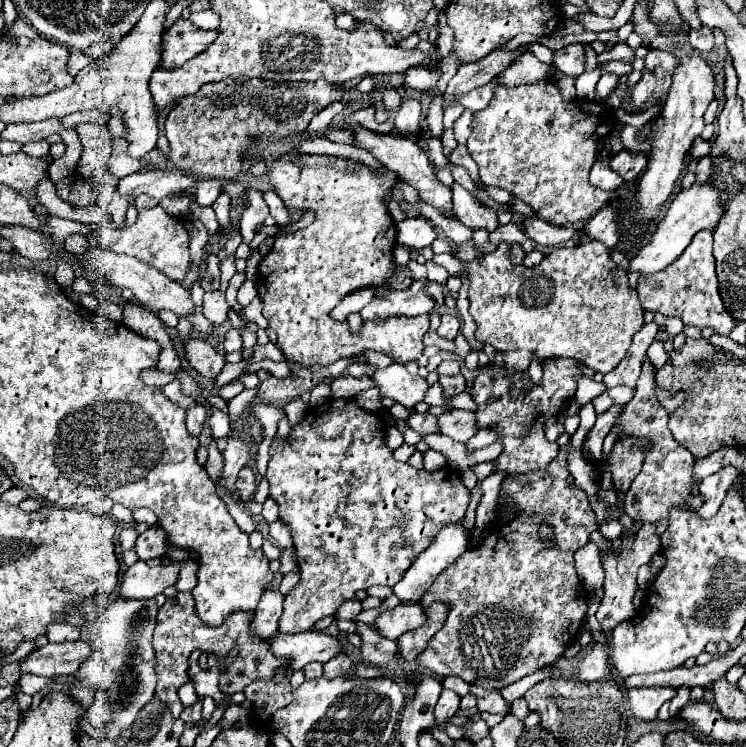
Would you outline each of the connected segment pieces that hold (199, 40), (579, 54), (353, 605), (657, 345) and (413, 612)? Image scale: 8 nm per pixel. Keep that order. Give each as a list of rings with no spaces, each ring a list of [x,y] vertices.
[[[178,19],[170,27],[170,31],[166,31],[160,67],[172,69],[172,67],[182,65],[184,61],[196,57],[218,37],[218,33],[220,33],[220,29],[204,31],[204,29],[196,27],[192,21]]]
[[[572,43],[554,53],[552,63],[560,73],[578,77],[586,71],[586,43]]]
[[[350,599],[350,601],[346,601],[346,603],[338,609],[336,617],[338,617],[338,619],[354,619],[360,611],[362,611],[360,601],[358,601],[358,599]]]
[[[654,341],[648,349],[647,355],[656,369],[662,367],[667,359],[667,353],[664,349],[664,343],[661,341]]]
[[[418,603],[416,605],[398,605],[394,609],[382,611],[374,621],[374,629],[388,639],[398,639],[402,633],[422,627],[424,623],[426,623],[426,615],[424,615],[422,605],[418,605]]]

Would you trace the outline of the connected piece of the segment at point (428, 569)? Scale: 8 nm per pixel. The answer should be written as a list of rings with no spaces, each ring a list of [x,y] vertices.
[[[462,521],[442,527],[440,533],[434,537],[432,545],[418,555],[418,559],[412,563],[412,567],[404,573],[402,581],[398,581],[398,583],[392,587],[392,589],[394,589],[394,595],[396,595],[400,601],[418,601],[418,599],[428,591],[428,587],[434,583],[434,579],[436,579],[448,565],[456,563],[456,559],[468,549],[468,537],[470,537],[470,531],[462,525]]]

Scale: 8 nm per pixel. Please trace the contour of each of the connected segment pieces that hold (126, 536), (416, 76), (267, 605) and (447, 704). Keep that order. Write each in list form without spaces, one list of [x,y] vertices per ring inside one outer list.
[[[134,527],[124,529],[124,531],[120,533],[120,547],[122,547],[124,551],[128,551],[128,549],[132,549],[132,547],[136,545],[136,539],[138,539],[138,531],[136,531]]]
[[[412,67],[404,73],[404,85],[416,89],[416,91],[426,91],[434,87],[440,79],[440,71],[432,71],[428,67]]]
[[[266,589],[260,597],[260,603],[256,607],[256,617],[252,621],[252,635],[260,637],[260,639],[270,639],[272,633],[278,631],[278,621],[282,615],[282,601],[284,595],[280,591],[274,589]]]
[[[444,689],[436,707],[434,707],[434,717],[436,717],[436,727],[438,729],[444,729],[450,721],[450,717],[454,717],[458,713],[458,707],[460,707],[460,697],[450,691],[450,689]]]

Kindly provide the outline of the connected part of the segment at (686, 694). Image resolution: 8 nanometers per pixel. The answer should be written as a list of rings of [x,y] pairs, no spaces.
[[[680,687],[676,697],[670,701],[670,717],[676,717],[676,713],[690,701],[690,689],[688,687]]]

